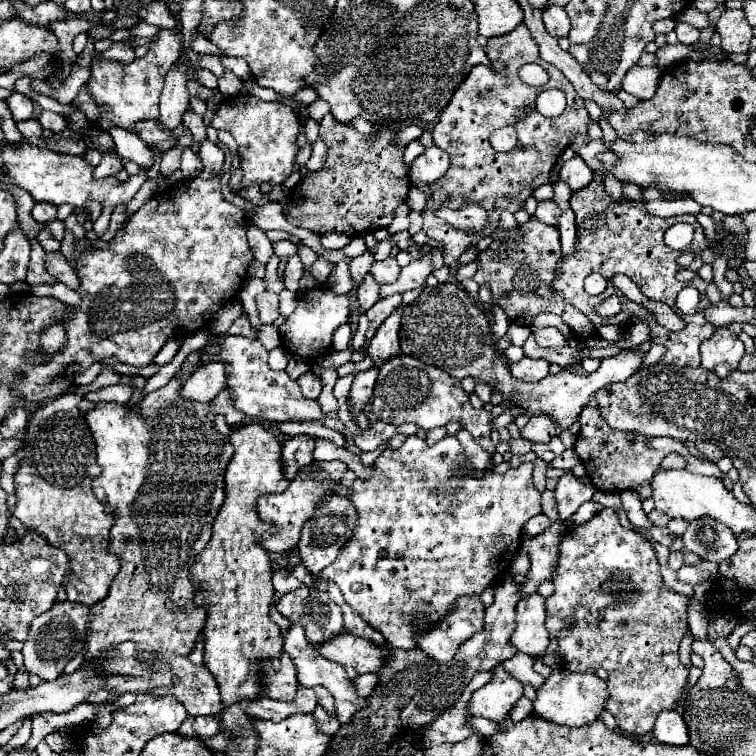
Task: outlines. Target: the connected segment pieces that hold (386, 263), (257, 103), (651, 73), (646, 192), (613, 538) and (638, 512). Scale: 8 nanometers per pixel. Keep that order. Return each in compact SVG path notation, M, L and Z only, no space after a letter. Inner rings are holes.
M390 255L384 261L374 261L374 267L370 267L370 275L374 277L374 281L382 283L392 283L398 279L400 275L400 267L396 263L396 259Z
M240 93L236 97L224 99L212 117L214 129L228 131L236 143L238 143L238 157L240 157L240 169L242 169L242 189L248 189L252 185L264 185L270 183L272 187L282 185L286 177L292 173L294 157L298 153L298 115L292 107L282 105L278 101L262 101L258 97L252 97L248 93Z
M634 65L628 75L622 79L622 89L636 95L638 99L650 99L656 93L662 71L658 67L640 67Z
M650 185L650 189L642 189L642 199L644 199L646 211L658 217L674 217L684 213L696 215L702 209L692 197L666 197L653 185Z
M604 509L600 513L596 513L590 521L582 523L582 525L576 525L572 529L568 529L568 533L562 537L562 545L558 545L558 565L554 569L554 577L552 577L552 583L556 587L556 591L546 599L546 611L548 615L552 617L558 617L562 621L572 621L572 629L570 633L564 637L564 639L556 639L558 641L558 649L556 653L562 657L562 665L564 669L568 671L594 671L594 669L606 669L608 671L608 693L610 693L610 701L608 701L608 711L614 715L616 719L616 725L618 729L628 735L628 737L640 737L640 735L648 735L652 729L654 729L654 717L658 717L660 711L668 711L668 709L678 709L678 699L682 695L682 689L686 685L686 679L688 679L688 669L680 663L678 659L678 645L684 637L684 633L688 631L688 621L686 621L686 615L688 615L688 597L686 595L680 595L672 589L668 589L662 581L662 575L660 575L660 565L658 565L658 559L654 555L654 549L652 545L636 531L632 529L626 529L620 525L618 521L618 515L614 509Z
M622 491L620 497L622 497L622 507L626 511L626 517L628 517L628 521L634 527L652 527L652 523L648 521L646 513L642 511L642 501L640 501L638 493L634 493L634 491Z

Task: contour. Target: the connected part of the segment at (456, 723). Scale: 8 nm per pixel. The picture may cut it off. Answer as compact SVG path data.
M482 671L482 673L474 675L470 685L464 689L462 697L452 705L452 709L448 709L444 715L440 715L432 723L432 727L426 731L426 747L440 745L440 743L458 743L470 735L476 735L474 727L468 723L470 721L468 703L470 703L472 693L478 687L486 685L486 681L490 681L490 677L492 677L492 671Z

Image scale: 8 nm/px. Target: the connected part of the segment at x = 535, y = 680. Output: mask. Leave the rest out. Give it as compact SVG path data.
M516 653L512 659L504 661L502 667L504 667L514 679L518 679L522 685L532 685L534 689L538 689L538 685L542 685L542 681L546 681L546 679L532 669L532 663L534 663L532 657L528 657L528 655L524 653Z

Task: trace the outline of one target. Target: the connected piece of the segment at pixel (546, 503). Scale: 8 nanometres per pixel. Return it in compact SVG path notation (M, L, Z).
M548 489L542 493L542 513L544 513L550 521L554 521L554 517L558 517L554 493L552 493L552 491L548 491Z

